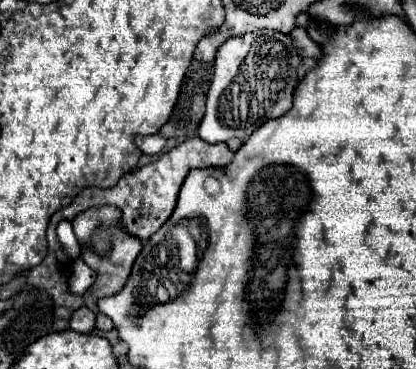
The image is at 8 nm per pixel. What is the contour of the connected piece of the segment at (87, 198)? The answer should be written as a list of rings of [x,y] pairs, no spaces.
[[[198,137],[186,139],[184,143],[180,143],[174,149],[170,149],[168,153],[164,153],[158,161],[152,161],[152,163],[140,167],[138,171],[122,175],[120,181],[110,189],[88,187],[88,189],[80,191],[70,207],[64,207],[62,211],[52,215],[50,225],[48,225],[48,249],[52,253],[62,253],[62,245],[58,243],[58,237],[56,237],[58,221],[62,221],[62,219],[70,219],[72,221],[86,207],[90,209],[90,207],[100,207],[100,205],[116,205],[118,209],[122,209],[122,225],[124,225],[124,229],[130,235],[146,241],[172,215],[176,199],[178,199],[180,185],[184,183],[184,177],[188,175],[190,169],[194,169],[194,167],[224,167],[232,159],[234,159],[234,153],[228,149],[226,143],[210,145],[210,143],[206,143],[206,141],[198,139]]]

